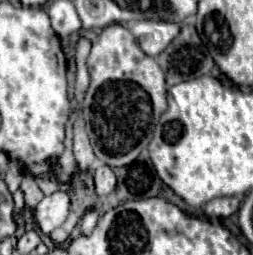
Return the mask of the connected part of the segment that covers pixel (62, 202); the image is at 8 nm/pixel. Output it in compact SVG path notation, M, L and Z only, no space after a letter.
M62 190L44 196L36 206L36 220L44 234L50 234L54 228L62 226L70 208L70 196Z

